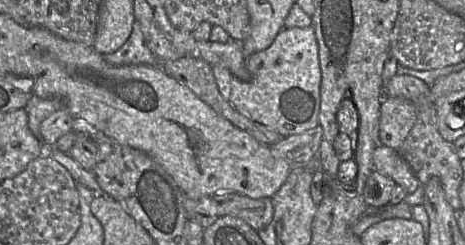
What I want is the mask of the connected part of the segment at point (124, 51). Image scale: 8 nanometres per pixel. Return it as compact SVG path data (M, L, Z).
M137 20L128 40L114 53L103 54L106 62L115 66L158 65L158 58L150 51Z

